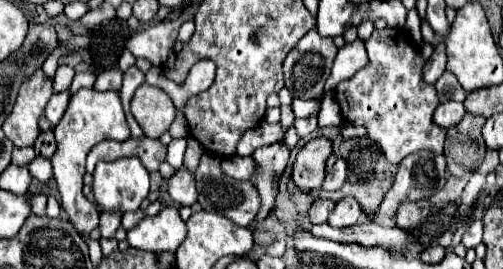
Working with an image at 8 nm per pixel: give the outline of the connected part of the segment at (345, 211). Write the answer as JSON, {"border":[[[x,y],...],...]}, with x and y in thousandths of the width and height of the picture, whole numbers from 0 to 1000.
{"border":[[[686,732],[686,740],[666,755],[666,777],[654,799],[650,829],[658,844],[694,844],[694,836],[706,836],[714,822],[714,799],[718,799],[714,755],[702,732]]]}

